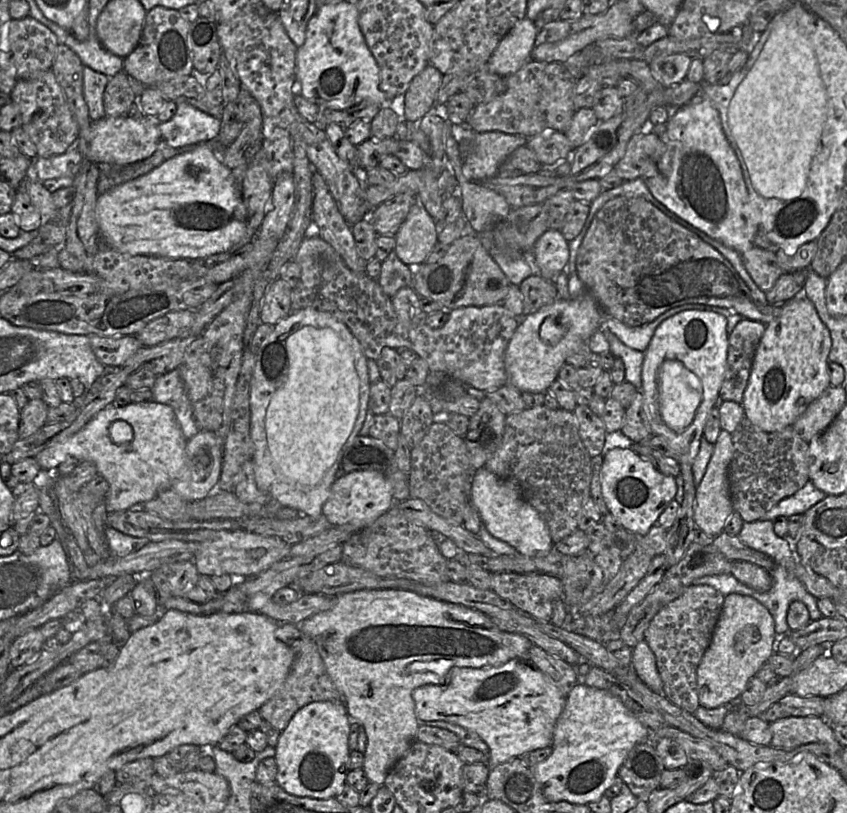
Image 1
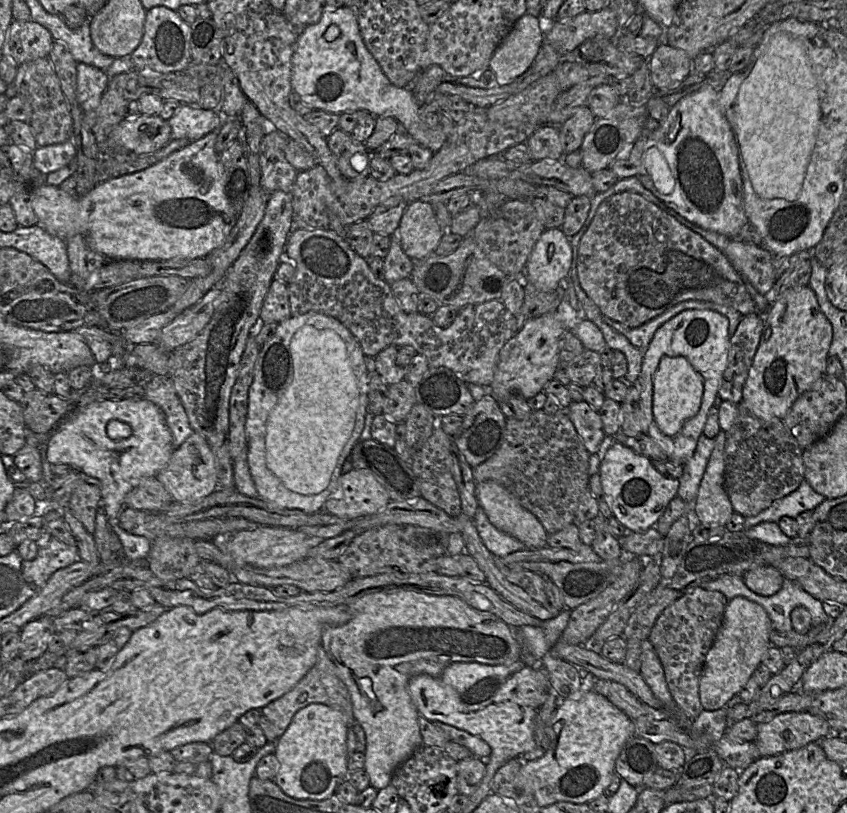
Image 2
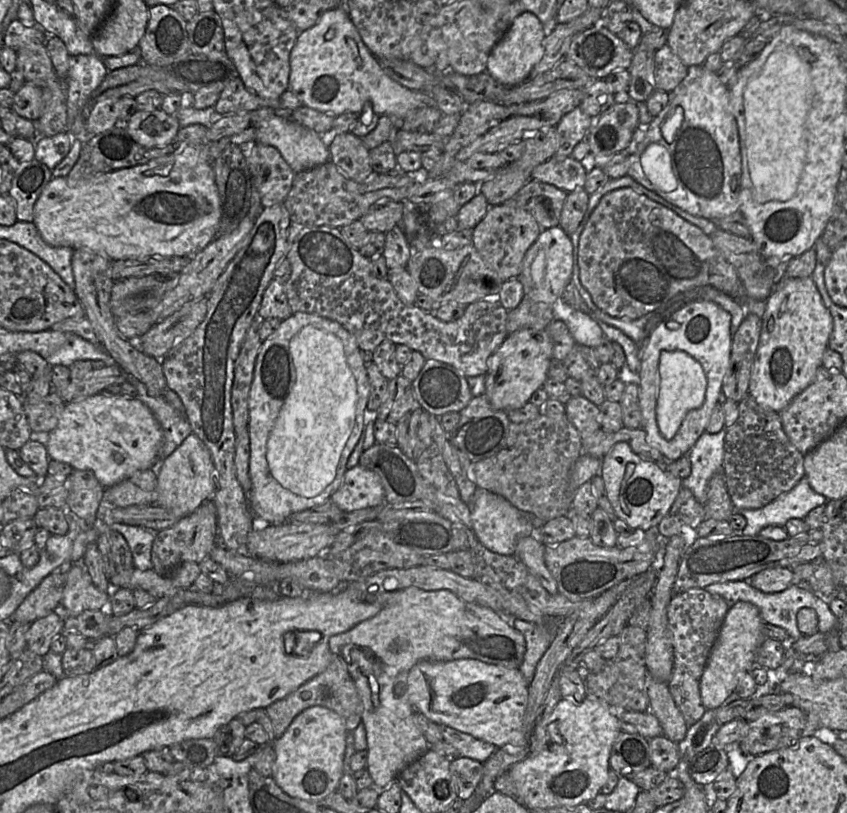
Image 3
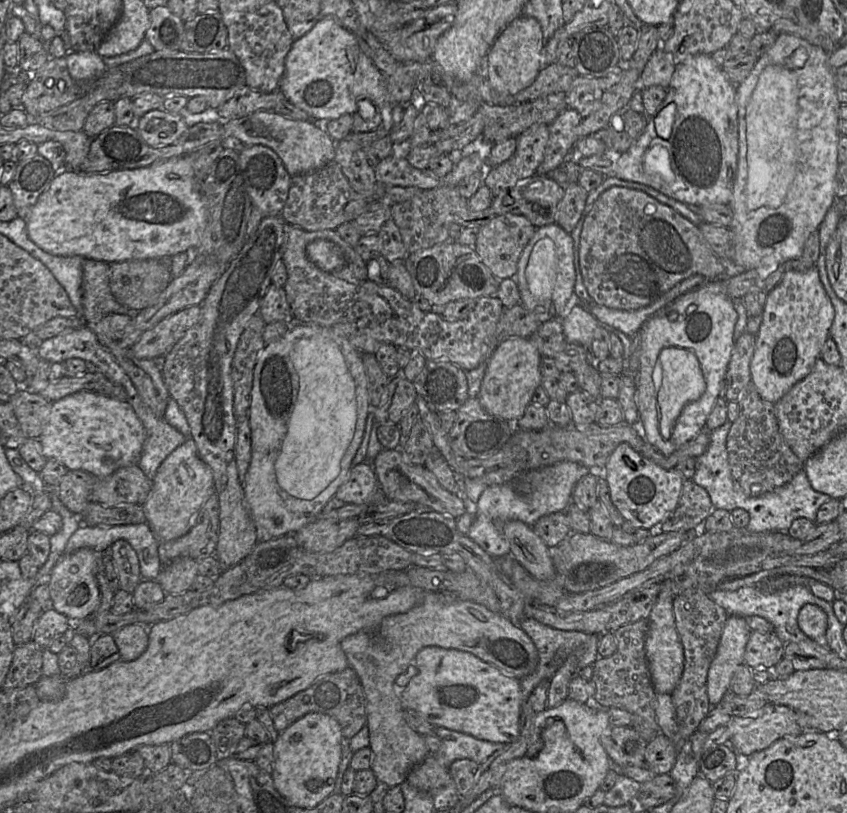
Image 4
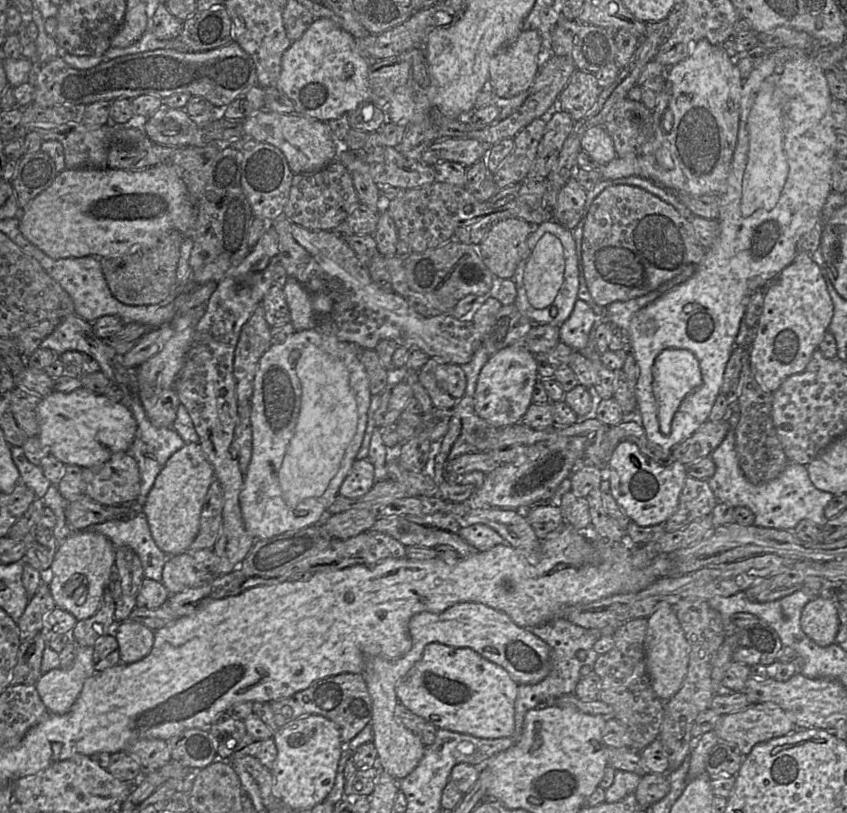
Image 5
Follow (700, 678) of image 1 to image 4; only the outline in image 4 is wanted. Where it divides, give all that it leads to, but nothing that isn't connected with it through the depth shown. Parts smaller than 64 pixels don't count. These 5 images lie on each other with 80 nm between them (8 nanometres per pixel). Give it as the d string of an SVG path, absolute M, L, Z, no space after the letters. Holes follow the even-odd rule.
M729 616L716 654L707 675L707 695L711 706L717 706L730 689L735 669L743 664L746 644L751 634L745 617Z

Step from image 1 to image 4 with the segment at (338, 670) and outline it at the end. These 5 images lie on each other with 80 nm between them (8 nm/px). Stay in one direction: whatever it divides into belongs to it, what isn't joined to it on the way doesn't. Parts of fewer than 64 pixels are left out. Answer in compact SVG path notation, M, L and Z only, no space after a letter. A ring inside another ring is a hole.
M443 591L425 593L421 602L409 611L383 618L377 636L359 631L345 637L341 648L349 667L359 677L366 697L369 747L372 750L370 769L378 782L389 788L406 781L410 771L430 755L424 737L405 720L405 708L395 683L399 675L409 673L413 660L427 646L472 653L519 680L533 673L538 665L537 649L519 626L484 605L461 600Z

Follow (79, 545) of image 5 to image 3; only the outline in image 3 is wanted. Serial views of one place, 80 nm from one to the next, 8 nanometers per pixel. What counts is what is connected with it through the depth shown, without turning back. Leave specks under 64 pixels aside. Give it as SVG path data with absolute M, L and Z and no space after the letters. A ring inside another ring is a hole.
M82 561L68 572L61 603L53 610L60 616L77 616L85 610L106 610L110 593L99 590Z

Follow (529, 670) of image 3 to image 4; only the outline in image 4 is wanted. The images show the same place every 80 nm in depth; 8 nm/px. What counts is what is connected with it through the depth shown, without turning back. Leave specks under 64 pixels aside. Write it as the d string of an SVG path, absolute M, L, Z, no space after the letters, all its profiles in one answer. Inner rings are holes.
M532 618L523 619L519 623L519 627L531 638L538 652L537 668L533 673L520 679L523 703L528 699L529 695L539 682L543 679L551 679L554 676L558 668L569 655L577 655L580 657L579 670L588 665L593 666L598 658L597 645L599 637L602 634L590 634L573 630L559 630L544 625Z

